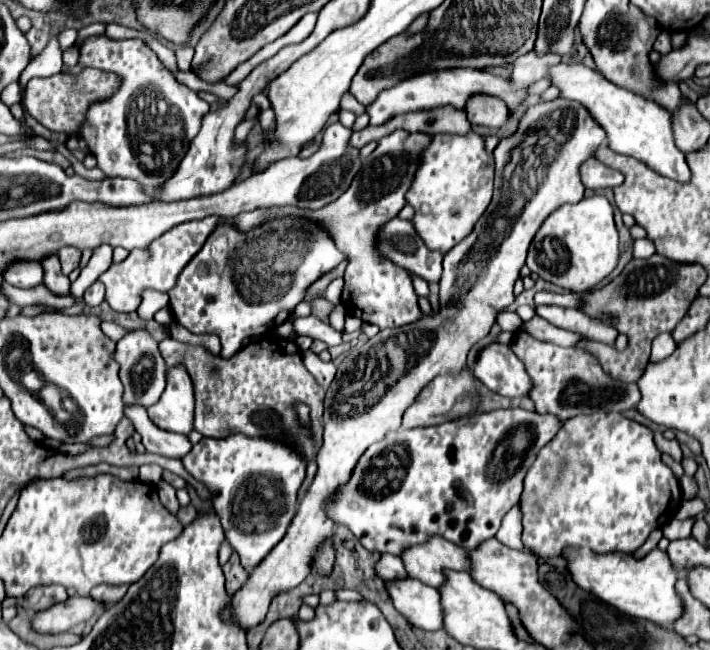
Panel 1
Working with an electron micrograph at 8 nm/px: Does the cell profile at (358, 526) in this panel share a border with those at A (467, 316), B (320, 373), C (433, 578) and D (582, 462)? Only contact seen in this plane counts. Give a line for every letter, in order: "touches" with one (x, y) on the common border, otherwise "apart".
A: touches (351, 474)
B: apart
C: touches (433, 536)
D: touches (534, 461)

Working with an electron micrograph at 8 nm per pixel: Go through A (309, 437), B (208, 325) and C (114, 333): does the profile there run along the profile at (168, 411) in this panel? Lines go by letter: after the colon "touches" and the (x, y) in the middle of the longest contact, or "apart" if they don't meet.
A: touches (192, 386)
B: apart
C: apart

